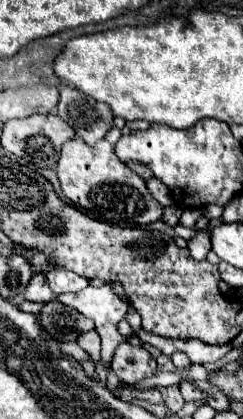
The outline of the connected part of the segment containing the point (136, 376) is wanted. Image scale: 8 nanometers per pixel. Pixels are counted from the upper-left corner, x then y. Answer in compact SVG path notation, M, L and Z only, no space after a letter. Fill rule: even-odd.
M121 341L115 349L111 369L125 383L139 383L155 375L157 361L149 355L147 349L135 347L129 341Z

